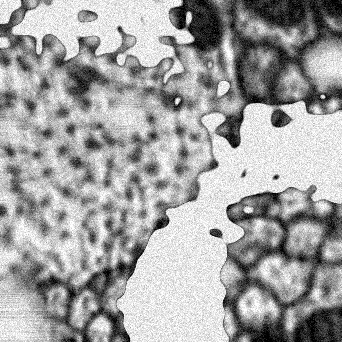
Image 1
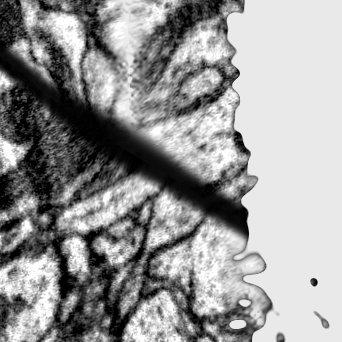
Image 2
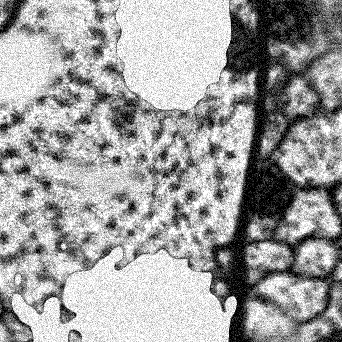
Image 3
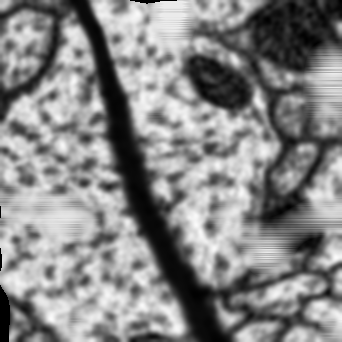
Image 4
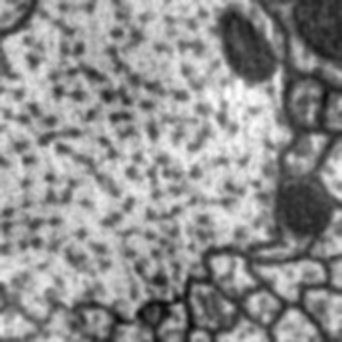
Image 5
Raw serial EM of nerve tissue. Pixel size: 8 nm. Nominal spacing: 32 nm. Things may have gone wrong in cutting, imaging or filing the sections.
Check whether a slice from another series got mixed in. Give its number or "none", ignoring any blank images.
2

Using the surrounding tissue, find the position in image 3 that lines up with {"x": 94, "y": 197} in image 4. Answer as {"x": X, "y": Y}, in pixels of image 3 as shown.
{"x": 40, "y": 163}

